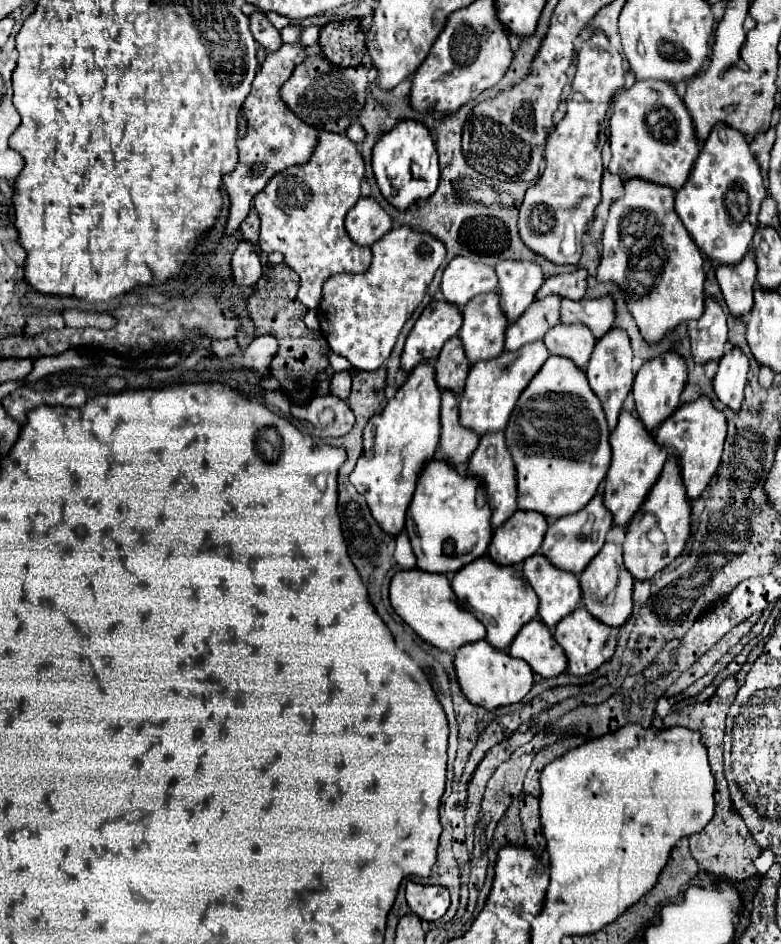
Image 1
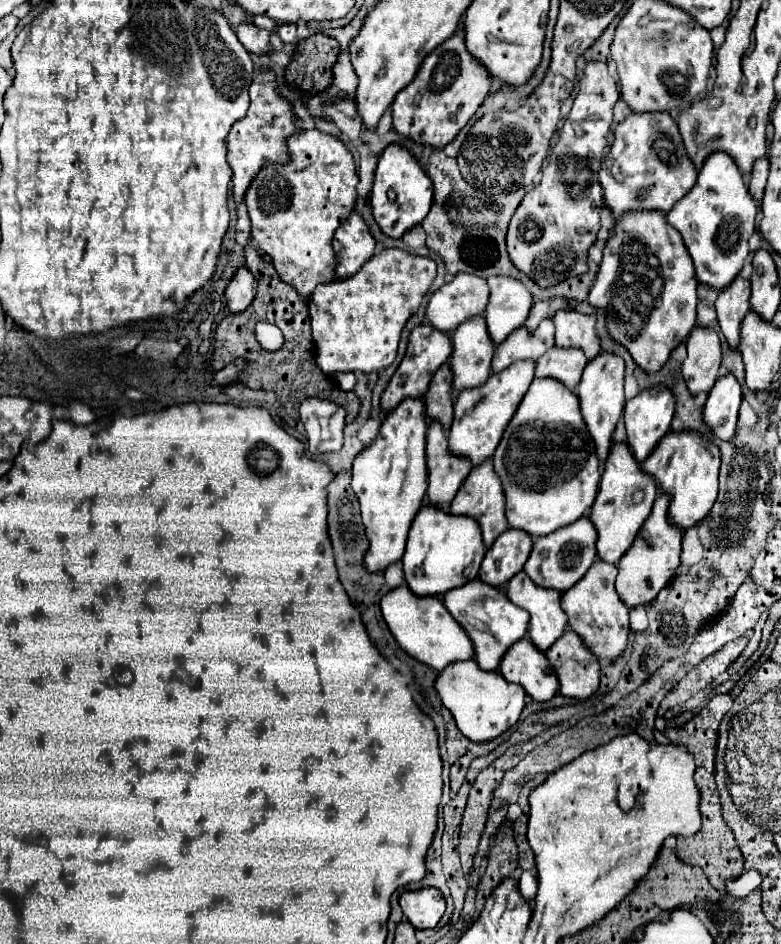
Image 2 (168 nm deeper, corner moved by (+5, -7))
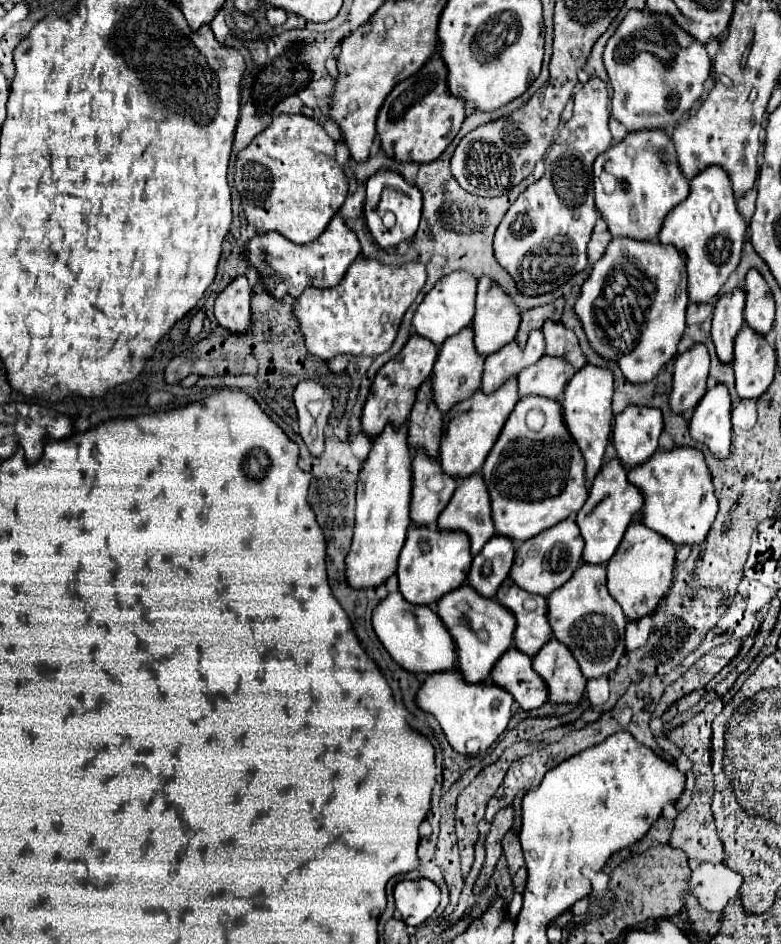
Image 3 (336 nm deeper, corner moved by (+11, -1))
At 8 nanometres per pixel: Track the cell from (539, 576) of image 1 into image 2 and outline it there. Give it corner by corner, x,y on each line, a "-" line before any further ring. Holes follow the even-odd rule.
519,572
509,580
507,596
531,614
529,638
539,650
547,650
565,632
567,614
561,608
561,594
553,588
537,586
525,572

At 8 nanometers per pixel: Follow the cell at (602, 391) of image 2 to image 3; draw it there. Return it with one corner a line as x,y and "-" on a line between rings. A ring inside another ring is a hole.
587,364
581,368
565,386
563,402
561,402
561,412
565,426
573,440
577,442
583,458
585,458
585,478
593,480
597,472
601,470
603,464
603,454
605,446
609,444
609,434
611,434
611,396
613,396
613,374
609,368
597,368
593,364

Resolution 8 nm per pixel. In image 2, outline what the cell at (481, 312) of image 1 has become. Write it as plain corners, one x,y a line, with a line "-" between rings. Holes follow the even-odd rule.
483,316
467,318
459,328
451,334
453,354
449,364
453,368
453,384
455,390
475,388
487,380
491,374
491,358
493,348
491,336
487,336
487,324

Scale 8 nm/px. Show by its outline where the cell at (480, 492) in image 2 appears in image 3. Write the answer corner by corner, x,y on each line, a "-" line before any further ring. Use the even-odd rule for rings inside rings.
475,474
473,478
465,478
465,482
459,482
453,498
441,512
437,520
437,528
443,532
465,532
471,540
471,554
479,554
481,548
487,544
487,540
493,538
493,520
491,520
491,506
489,506
489,492
485,488
485,482
481,474

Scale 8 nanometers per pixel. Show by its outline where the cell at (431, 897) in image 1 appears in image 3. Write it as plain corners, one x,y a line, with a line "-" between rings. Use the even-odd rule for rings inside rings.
403,880
397,882
393,896
401,920
407,926
419,926
437,910
441,890
429,880

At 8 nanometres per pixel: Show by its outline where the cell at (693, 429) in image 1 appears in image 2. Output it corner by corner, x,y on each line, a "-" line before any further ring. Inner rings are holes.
671,430
667,436
663,436
663,440
659,440
651,456
647,456
647,460
641,464
641,468
661,484
663,492
669,492
673,496
669,504
669,518
675,526
685,530
699,524
709,514
717,498
719,464
721,452
715,442
707,440
695,430

